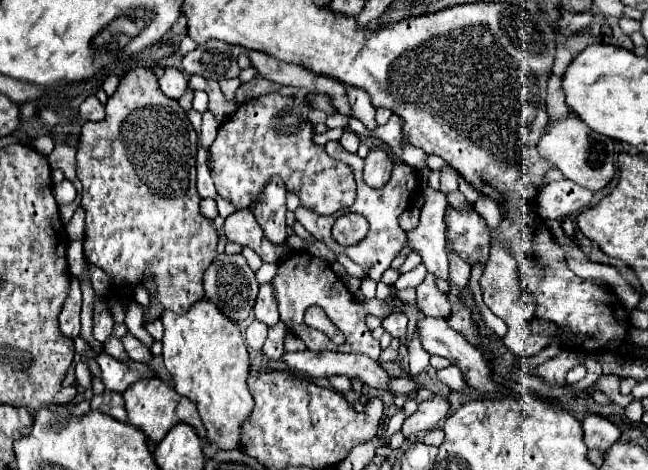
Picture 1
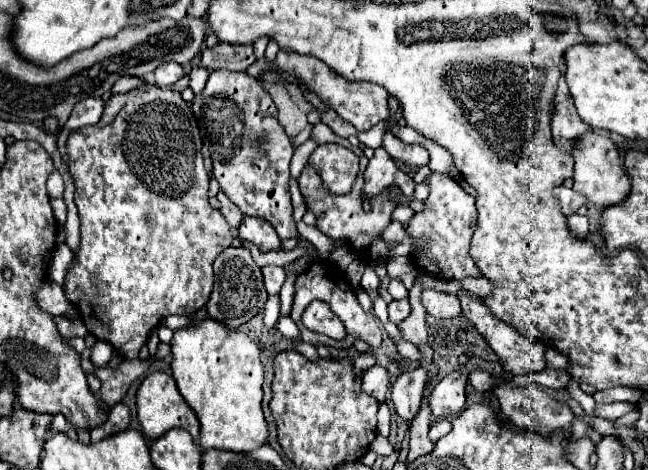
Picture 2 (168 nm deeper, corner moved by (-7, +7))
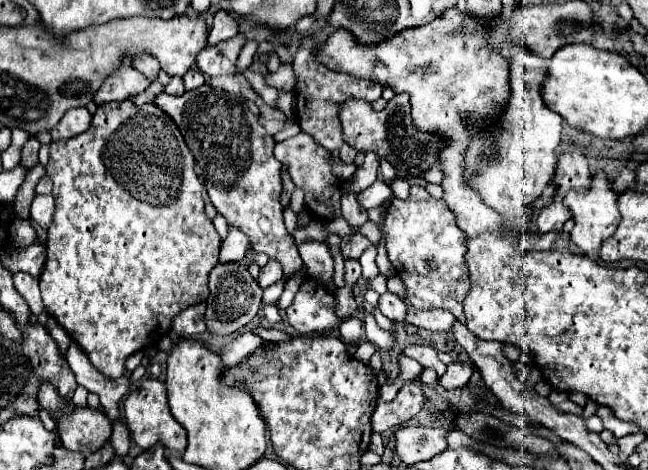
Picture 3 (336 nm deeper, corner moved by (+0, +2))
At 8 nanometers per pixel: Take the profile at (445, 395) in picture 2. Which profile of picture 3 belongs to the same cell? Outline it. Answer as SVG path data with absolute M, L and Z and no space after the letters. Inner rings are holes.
M454 363L454 365L448 365L446 373L438 379L438 385L444 389L458 389L458 387L464 387L468 383L470 375L472 375L470 365Z

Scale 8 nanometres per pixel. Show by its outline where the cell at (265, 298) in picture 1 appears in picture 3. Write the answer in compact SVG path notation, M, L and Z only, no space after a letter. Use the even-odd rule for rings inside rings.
M270 259L270 261L260 269L258 283L260 283L260 287L262 287L262 289L266 289L266 287L270 287L270 285L278 283L278 281L280 281L280 277L282 277L282 269L280 269L280 265L276 265L276 261L272 261L272 259Z

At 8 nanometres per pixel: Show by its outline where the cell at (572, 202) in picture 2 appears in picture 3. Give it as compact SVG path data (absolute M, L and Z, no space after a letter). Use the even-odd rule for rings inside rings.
M550 203L550 205L546 205L544 209L542 209L542 213L538 215L538 219L536 219L536 227L538 227L538 231L542 231L542 233L546 233L546 231L554 231L554 229L562 229L564 227L564 223L570 219L570 211L568 211L568 207L564 205L564 203Z

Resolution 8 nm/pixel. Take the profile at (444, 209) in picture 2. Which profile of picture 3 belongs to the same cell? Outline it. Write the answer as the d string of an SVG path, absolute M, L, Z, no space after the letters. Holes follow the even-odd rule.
M414 185L406 201L392 199L384 219L388 257L408 289L408 303L416 309L448 309L464 323L462 301L470 289L464 255L468 251L466 233L456 225L444 199L434 199L424 187Z

